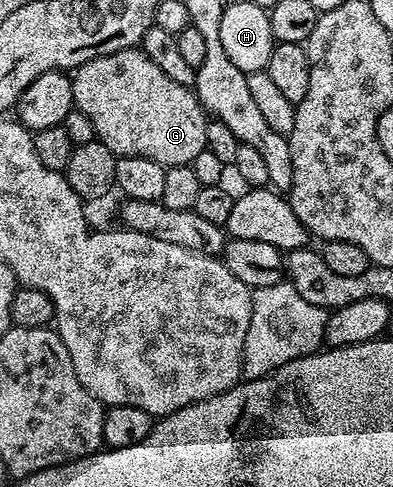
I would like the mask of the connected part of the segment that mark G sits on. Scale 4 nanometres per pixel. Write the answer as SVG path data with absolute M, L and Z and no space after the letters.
M139 48L117 51L87 60L71 74L73 105L91 120L97 133L96 141L102 142L120 157L147 156L165 167L187 166L206 153L206 111L197 100L196 93L183 84L175 84Z

